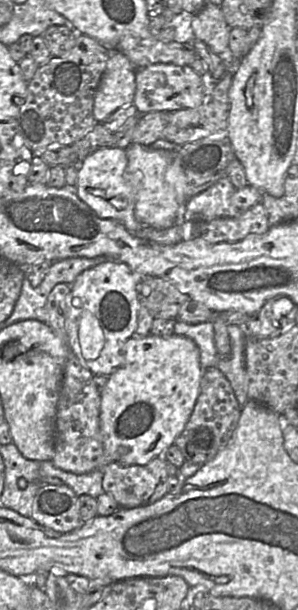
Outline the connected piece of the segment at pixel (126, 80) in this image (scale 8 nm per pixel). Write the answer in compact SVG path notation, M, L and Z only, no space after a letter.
M110 52L94 95L96 122L101 124L117 109L133 104L135 91L135 67L124 54Z

